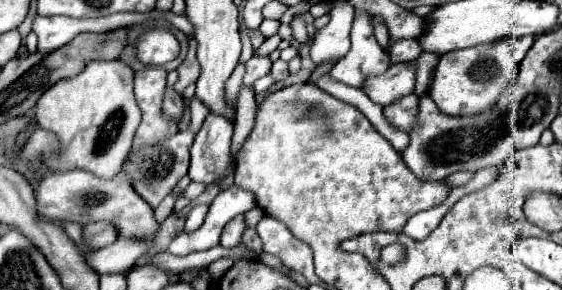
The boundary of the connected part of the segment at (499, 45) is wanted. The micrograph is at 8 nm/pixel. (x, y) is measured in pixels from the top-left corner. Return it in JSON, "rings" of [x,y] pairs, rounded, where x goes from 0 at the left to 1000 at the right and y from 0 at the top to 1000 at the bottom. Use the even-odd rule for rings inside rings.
{"rings":[[[938,121],[927,134],[891,134],[788,190],[774,238],[774,266],[763,300],[763,334],[795,397],[838,397],[874,369],[888,341],[891,314],[916,286],[923,224],[938,176],[948,162],[952,134],[956,121]]]}

